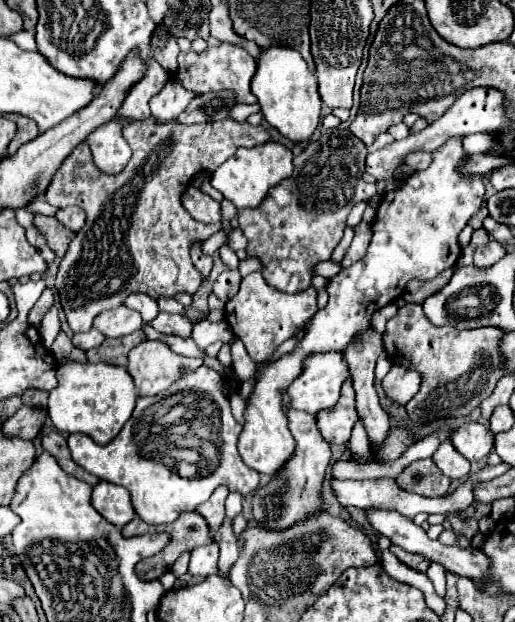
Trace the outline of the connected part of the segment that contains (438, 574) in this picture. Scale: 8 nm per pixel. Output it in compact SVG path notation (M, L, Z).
M431 563L429 569L427 569L427 577L435 585L435 593L443 599L445 597L445 569L437 563Z

